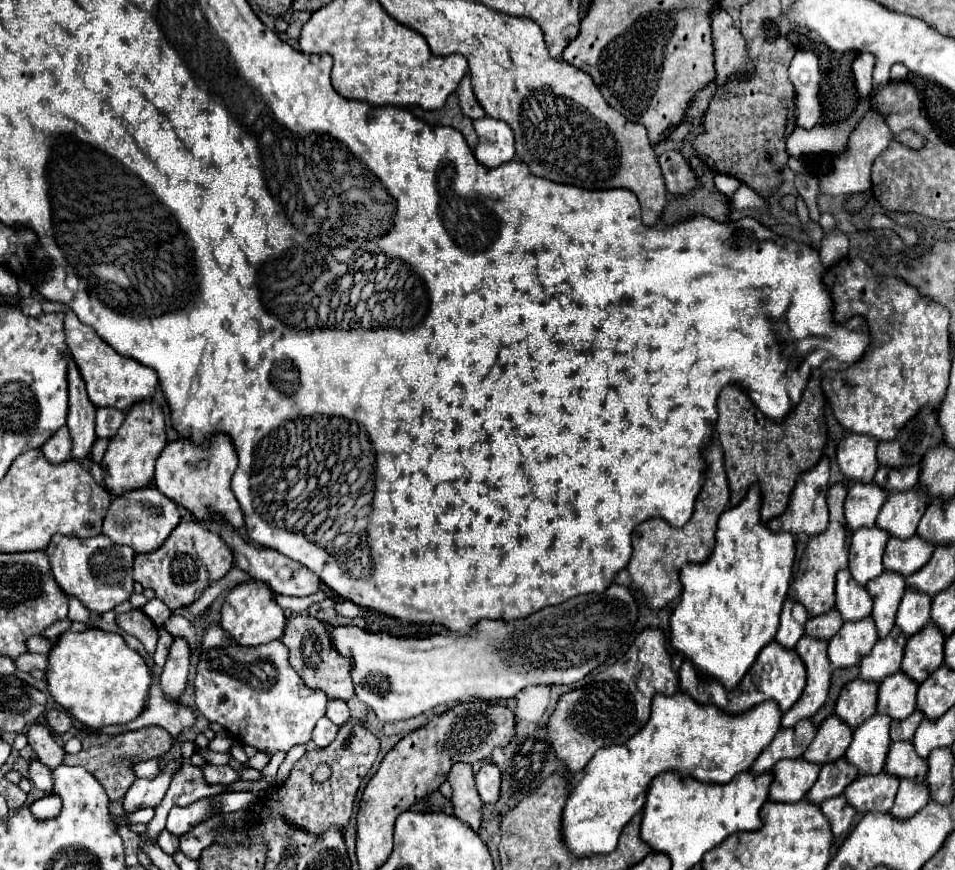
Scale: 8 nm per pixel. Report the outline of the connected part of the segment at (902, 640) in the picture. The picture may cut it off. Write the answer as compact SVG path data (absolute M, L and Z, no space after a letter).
M893 627L891 633L879 639L873 651L867 657L863 657L859 675L865 681L883 681L885 677L899 671L905 643L907 643L907 637L903 635L903 631L899 631L899 627Z

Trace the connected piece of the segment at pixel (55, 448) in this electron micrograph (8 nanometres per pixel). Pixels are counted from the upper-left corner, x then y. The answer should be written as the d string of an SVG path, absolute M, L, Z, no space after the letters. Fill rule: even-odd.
M67 427L59 429L59 433L55 433L43 447L41 453L47 457L49 463L63 463L69 459L71 455L71 437L67 433Z

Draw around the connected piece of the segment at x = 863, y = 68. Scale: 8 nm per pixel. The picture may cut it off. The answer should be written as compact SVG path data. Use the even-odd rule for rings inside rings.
M859 53L853 61L853 79L855 79L855 87L857 87L857 95L861 99L867 99L871 95L871 75L873 75L873 65L875 65L875 57L871 53Z

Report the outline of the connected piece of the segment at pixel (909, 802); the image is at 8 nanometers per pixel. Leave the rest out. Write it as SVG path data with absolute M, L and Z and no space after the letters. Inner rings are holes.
M901 779L891 815L899 817L899 819L907 819L907 817L915 815L919 809L923 809L929 803L929 799L931 799L931 795L929 795L927 781Z

